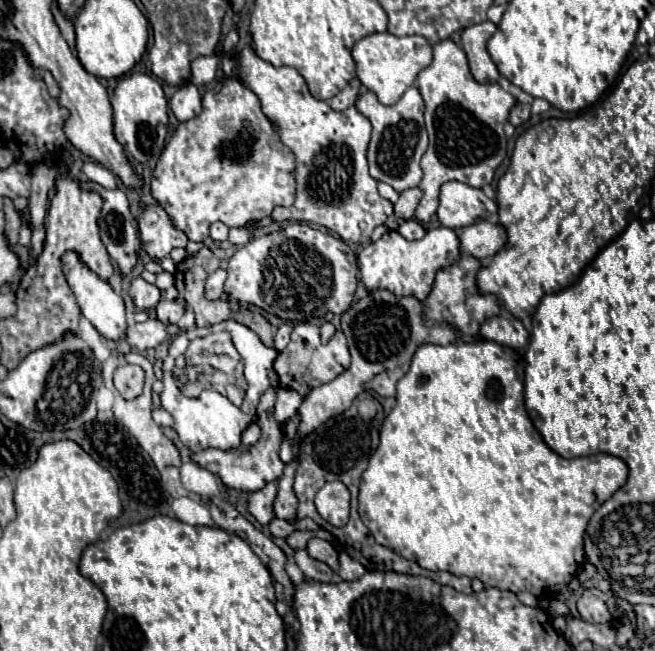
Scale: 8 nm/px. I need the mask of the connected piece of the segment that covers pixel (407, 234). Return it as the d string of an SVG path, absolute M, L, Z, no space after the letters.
M414 218L402 220L400 226L398 226L398 232L400 232L404 238L408 238L408 240L416 240L416 238L422 238L422 236L426 234L426 230L422 228L422 224L420 224L418 220L414 220Z

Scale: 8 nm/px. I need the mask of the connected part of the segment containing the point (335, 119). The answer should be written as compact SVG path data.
M244 46L236 60L238 80L260 98L262 112L274 124L280 140L296 156L296 200L290 208L276 208L270 216L272 222L304 220L326 226L344 242L370 244L372 230L392 214L392 202L378 194L378 182L368 174L366 150L372 132L368 118L354 106L344 112L332 110L324 100L308 92L304 78L294 68L276 68L264 62L252 46Z

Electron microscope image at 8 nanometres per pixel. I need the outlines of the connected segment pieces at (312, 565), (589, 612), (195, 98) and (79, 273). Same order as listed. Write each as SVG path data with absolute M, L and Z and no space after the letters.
M296 550L294 558L296 558L296 564L300 566L300 570L304 572L306 578L316 580L316 582L330 582L332 580L332 576L334 576L332 568L320 560L310 558L306 550Z
M586 588L582 592L582 596L578 598L576 606L580 612L580 618L584 622L596 622L596 624L604 624L610 622L610 608L608 608L608 600L616 596L612 590L602 592L598 588Z
M184 84L180 86L174 96L170 98L170 110L178 120L192 120L200 114L202 104L200 104L200 94L194 84Z
M70 250L62 256L62 270L64 270L64 276L76 296L76 302L80 306L80 312L92 322L92 326L104 336L104 338L110 338L110 340L118 340L124 336L124 330L126 330L126 312L124 312L124 300L120 294L116 294L112 290L112 286L102 280L96 272L92 272L78 256L78 252Z

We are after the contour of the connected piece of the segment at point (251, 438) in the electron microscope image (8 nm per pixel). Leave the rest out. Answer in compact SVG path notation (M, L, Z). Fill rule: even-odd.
M250 424L246 430L244 430L244 434L242 434L242 444L244 446L252 446L252 444L256 444L258 440L260 440L260 428L258 428L257 424Z

